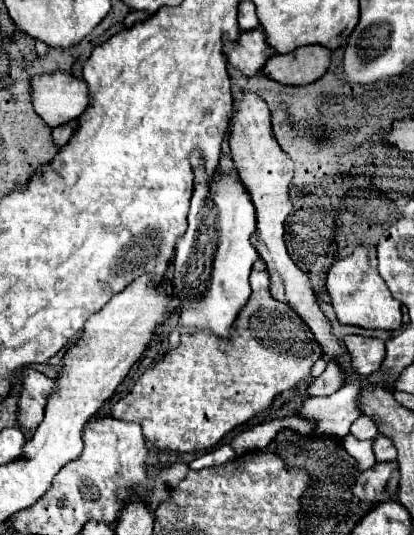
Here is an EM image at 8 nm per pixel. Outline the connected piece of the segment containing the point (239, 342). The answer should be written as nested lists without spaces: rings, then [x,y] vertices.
[[[253,270],[249,282],[253,292],[247,304],[239,310],[229,336],[219,338],[209,330],[183,328],[179,348],[165,354],[161,362],[157,362],[137,380],[133,392],[113,406],[113,418],[141,424],[145,440],[149,440],[157,448],[177,452],[207,450],[213,448],[227,432],[247,422],[255,414],[267,410],[277,394],[295,388],[301,380],[309,380],[313,362],[323,356],[317,340],[313,338],[313,332],[287,304],[275,300],[269,294],[267,272]]]

